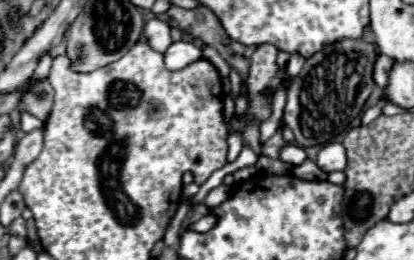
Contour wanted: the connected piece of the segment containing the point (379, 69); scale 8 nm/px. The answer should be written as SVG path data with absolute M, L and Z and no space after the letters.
M378 52L378 58L376 58L376 62L374 62L374 82L380 86L380 88L384 88L386 86L386 82L388 82L388 72L390 72L390 68L392 68L392 58L386 58L386 54L382 54L382 52Z

